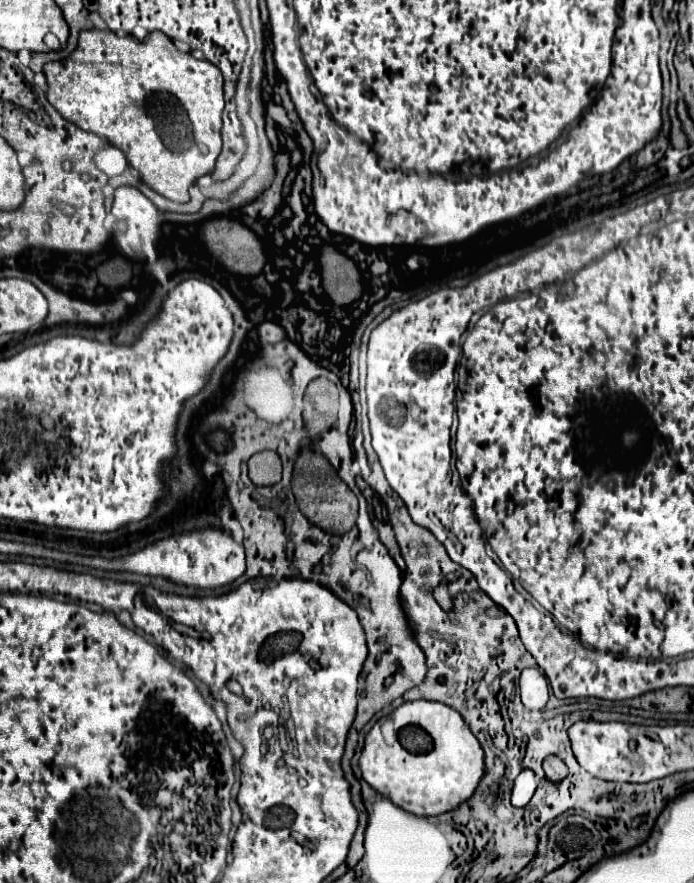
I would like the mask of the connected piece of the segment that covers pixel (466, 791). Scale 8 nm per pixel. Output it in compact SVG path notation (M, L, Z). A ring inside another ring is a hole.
M415 700L403 702L393 716L399 724L397 742L389 744L379 724L365 738L359 758L363 780L415 816L437 816L471 798L483 776L483 750L461 714L441 702Z

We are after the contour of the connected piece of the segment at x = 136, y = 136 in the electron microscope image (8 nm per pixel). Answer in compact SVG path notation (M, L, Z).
M91 28L91 30L83 30L79 34L79 44L73 50L71 56L67 56L65 60L59 62L49 62L43 66L45 78L47 78L47 100L51 102L51 106L69 122L77 124L81 130L93 132L101 138L105 138L109 144L117 146L129 160L131 168L135 168L141 176L141 180L155 190L157 194L173 200L173 202L187 202L189 200L189 186L203 174L211 174L211 170L215 168L215 160L221 152L221 112L223 112L223 76L219 72L219 68L215 64L211 64L209 60L199 60L193 58L187 52L181 52L179 48L175 48L175 44L171 42L169 36L165 36L163 32L151 32L147 34L147 38L137 40L135 36L117 36L111 30L99 30L99 28Z

